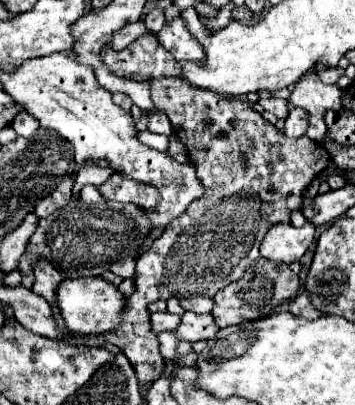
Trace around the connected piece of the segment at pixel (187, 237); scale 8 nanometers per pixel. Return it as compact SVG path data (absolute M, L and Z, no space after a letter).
M180 77L152 79L150 93L154 105L168 115L174 135L186 145L196 175L204 185L204 195L202 199L192 201L190 207L180 217L176 217L150 245L150 249L138 257L136 291L128 297L122 323L114 331L114 337L112 331L104 333L104 339L120 347L122 353L130 359L140 385L148 385L164 373L164 359L158 349L158 337L152 335L148 303L170 297L212 297L220 289L238 281L248 269L248 263L260 257L258 249L264 235L268 233L268 227L280 221L288 223L290 211L302 205L302 191L330 165L330 155L322 143L316 143L308 137L300 137L298 141L286 137L274 125L266 123L264 117L242 99L224 99L214 91L202 91Z

